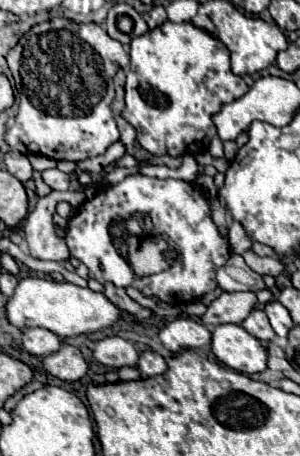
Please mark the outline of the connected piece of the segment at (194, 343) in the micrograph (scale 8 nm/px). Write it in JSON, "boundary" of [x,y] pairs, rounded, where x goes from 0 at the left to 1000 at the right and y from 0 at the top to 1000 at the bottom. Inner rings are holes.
{"boundary":[[[587,697],[533,724],[533,746],[567,772],[600,772],[613,763],[673,763],[700,754],[700,724],[640,697]]]}

